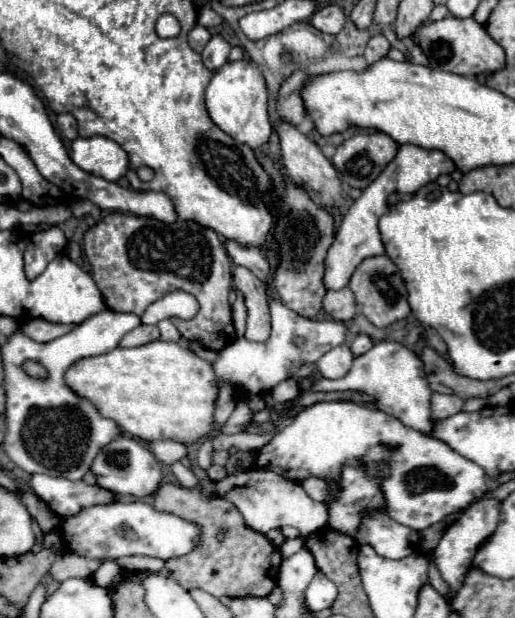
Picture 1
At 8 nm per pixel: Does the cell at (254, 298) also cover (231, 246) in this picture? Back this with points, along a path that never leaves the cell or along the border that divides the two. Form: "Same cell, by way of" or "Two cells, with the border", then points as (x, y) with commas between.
Two cells, with the border (233, 266), (246, 267), (247, 269), (249, 269), (249, 271), (251, 271), (251, 273), (254, 273), (264, 284), (268, 285)

